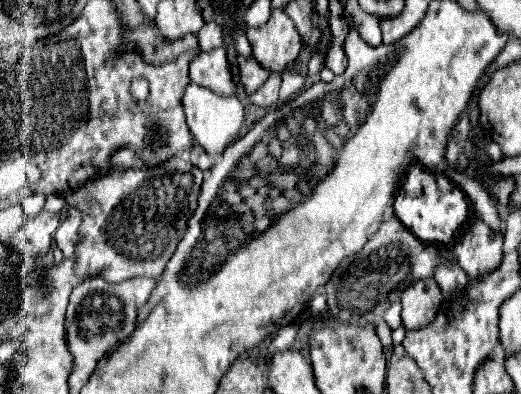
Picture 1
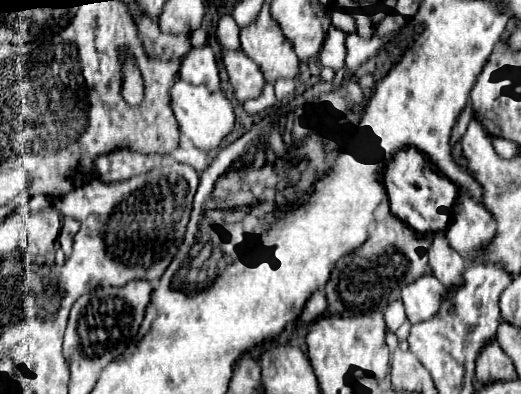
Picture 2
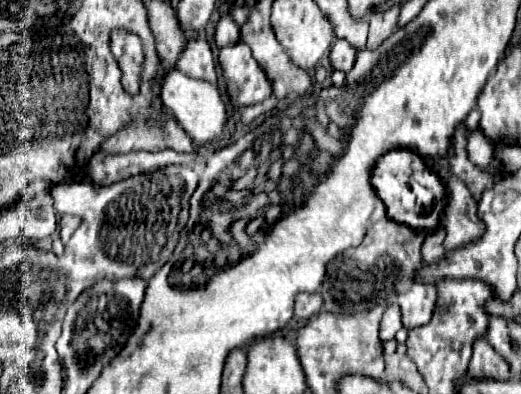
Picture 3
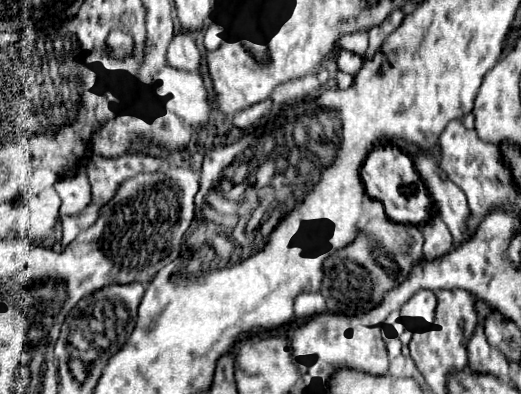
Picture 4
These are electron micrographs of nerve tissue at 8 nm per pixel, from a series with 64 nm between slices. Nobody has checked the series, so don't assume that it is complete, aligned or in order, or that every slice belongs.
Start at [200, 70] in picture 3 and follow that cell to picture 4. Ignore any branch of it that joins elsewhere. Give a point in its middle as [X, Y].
[184, 55]

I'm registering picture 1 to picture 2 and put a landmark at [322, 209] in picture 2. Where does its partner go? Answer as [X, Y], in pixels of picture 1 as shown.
[322, 211]

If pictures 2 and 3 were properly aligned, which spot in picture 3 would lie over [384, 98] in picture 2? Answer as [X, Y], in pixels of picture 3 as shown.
[387, 102]

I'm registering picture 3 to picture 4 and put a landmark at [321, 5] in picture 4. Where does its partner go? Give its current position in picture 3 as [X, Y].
[323, 8]

